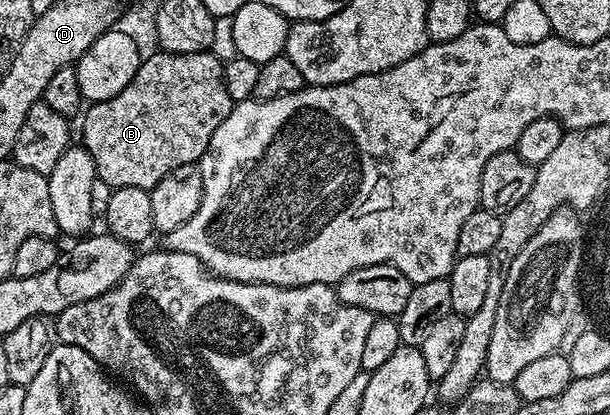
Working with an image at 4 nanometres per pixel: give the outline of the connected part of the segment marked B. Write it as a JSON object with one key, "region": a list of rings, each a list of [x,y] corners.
{"region":[[[156,51],[144,58],[141,65],[135,71],[135,75],[131,79],[131,83],[127,83],[127,87],[123,87],[123,91],[119,91],[119,95],[115,95],[106,101],[94,101],[84,110],[85,122],[81,125],[81,137],[85,150],[91,155],[91,159],[95,159],[95,171],[97,172],[97,180],[107,183],[110,187],[118,189],[119,187],[139,187],[140,189],[153,189],[155,183],[159,183],[159,179],[163,179],[163,175],[171,175],[171,171],[175,171],[175,167],[183,167],[184,165],[195,165],[200,162],[201,157],[207,151],[207,143],[211,143],[211,135],[215,135],[215,127],[219,127],[219,123],[223,123],[223,119],[227,119],[227,115],[233,110],[235,102],[231,99],[231,95],[227,95],[227,87],[223,83],[223,71],[225,66],[222,58],[216,57],[216,52],[206,51],[203,53],[166,53],[164,51]]]}

